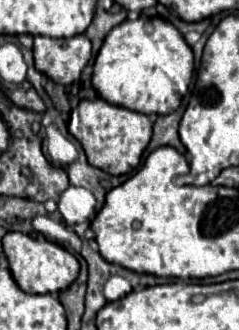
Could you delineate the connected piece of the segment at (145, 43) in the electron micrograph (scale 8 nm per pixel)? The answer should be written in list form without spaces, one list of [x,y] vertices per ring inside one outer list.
[[[140,16],[114,26],[96,60],[92,86],[98,96],[110,104],[130,108],[142,114],[170,114],[186,94],[194,72],[194,56],[184,36],[158,16]]]

